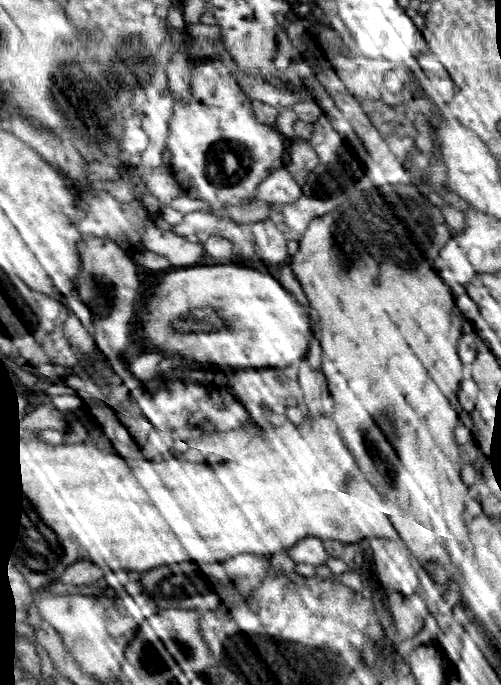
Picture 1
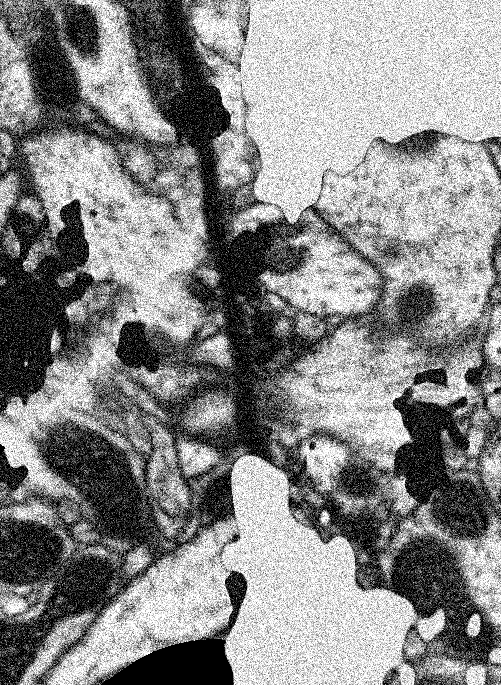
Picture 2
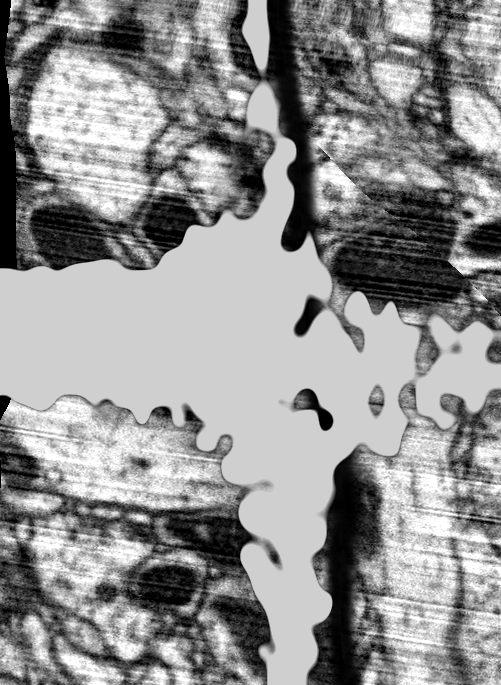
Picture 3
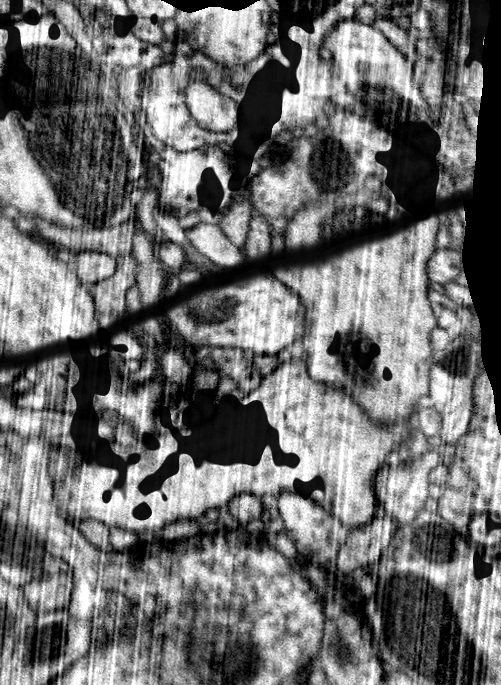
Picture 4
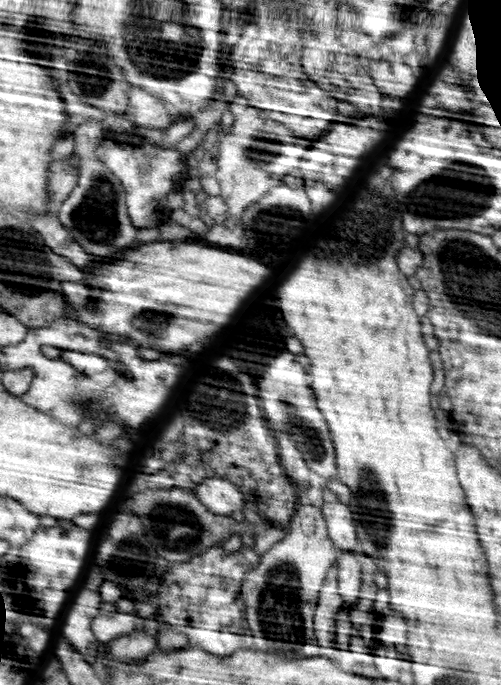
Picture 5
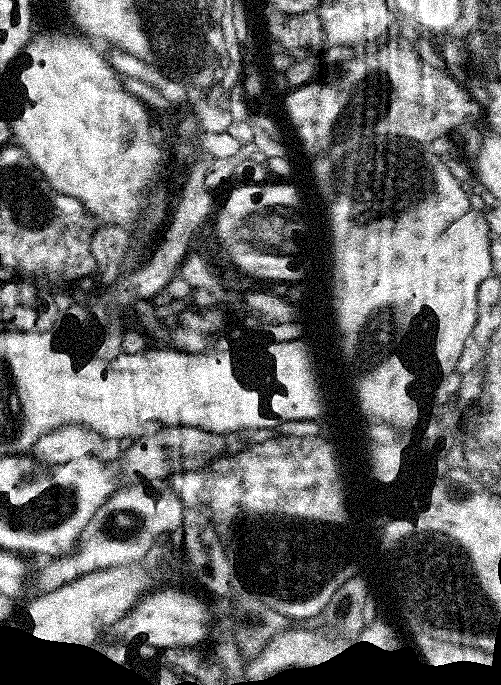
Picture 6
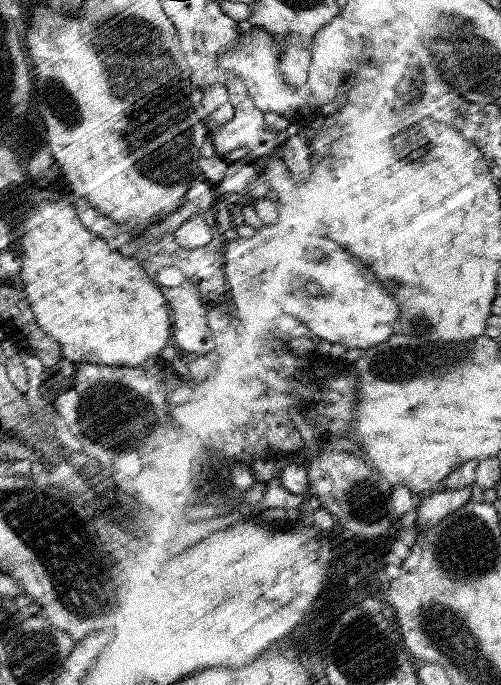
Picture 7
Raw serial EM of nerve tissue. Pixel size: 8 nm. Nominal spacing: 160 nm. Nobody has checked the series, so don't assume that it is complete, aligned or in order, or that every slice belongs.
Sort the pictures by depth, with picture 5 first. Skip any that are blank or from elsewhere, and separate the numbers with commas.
5, 3, 1, 6, 4, 2, 7

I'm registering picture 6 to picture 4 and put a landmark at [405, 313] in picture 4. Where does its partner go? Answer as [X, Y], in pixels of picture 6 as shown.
[464, 266]

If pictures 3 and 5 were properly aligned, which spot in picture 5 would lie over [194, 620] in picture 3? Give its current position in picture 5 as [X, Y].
[148, 607]

